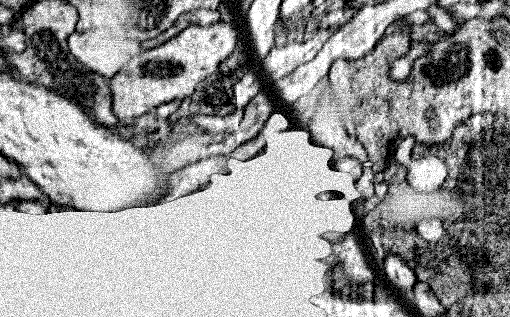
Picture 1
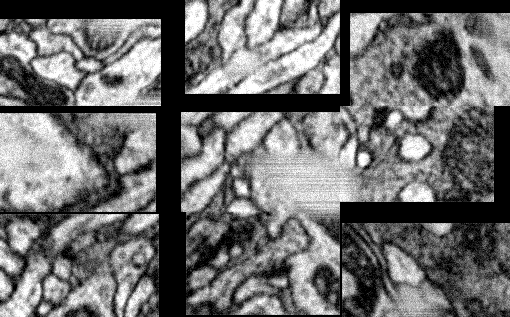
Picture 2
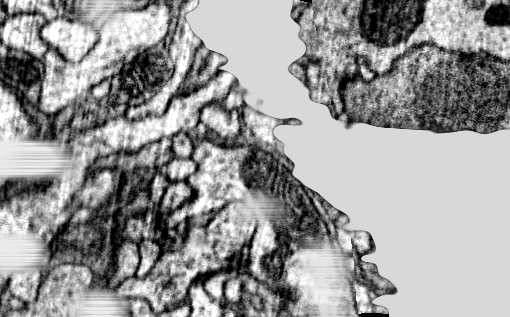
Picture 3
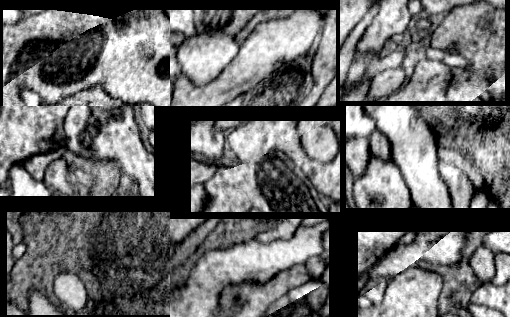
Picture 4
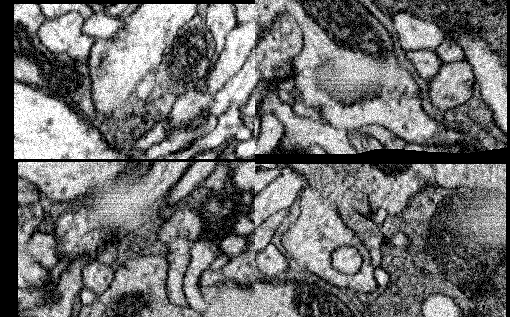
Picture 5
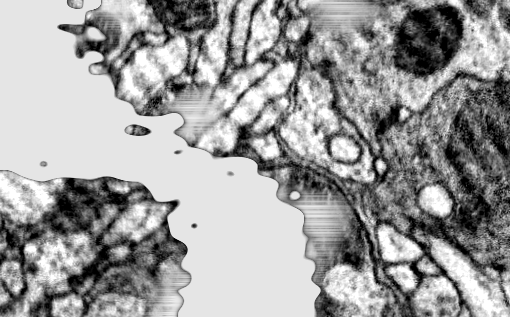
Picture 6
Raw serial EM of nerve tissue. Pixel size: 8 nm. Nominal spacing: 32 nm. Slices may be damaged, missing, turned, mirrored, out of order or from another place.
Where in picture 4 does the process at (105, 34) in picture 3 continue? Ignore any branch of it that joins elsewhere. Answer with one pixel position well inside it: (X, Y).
(269, 46)

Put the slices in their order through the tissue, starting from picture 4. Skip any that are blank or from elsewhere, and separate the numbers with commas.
4, 3, 6, 5, 2, 1

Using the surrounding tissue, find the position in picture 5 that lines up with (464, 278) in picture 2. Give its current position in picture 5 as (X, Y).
(484, 33)

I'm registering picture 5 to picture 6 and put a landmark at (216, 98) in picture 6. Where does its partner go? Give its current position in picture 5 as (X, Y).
(230, 50)

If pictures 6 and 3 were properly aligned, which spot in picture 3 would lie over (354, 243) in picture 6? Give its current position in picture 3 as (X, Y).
(316, 234)

